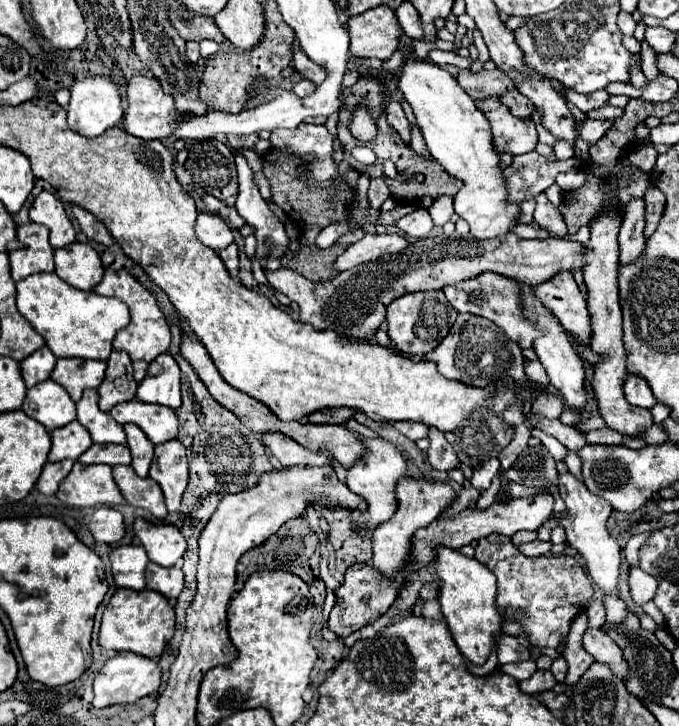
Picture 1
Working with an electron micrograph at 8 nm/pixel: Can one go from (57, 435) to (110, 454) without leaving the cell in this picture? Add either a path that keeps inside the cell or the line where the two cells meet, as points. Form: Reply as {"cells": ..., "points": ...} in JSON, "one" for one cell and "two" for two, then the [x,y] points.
{"cells":"two","points":[[78,460],[80,458],[80,455],[82,455],[84,451],[87,451],[93,445],[93,443]]}

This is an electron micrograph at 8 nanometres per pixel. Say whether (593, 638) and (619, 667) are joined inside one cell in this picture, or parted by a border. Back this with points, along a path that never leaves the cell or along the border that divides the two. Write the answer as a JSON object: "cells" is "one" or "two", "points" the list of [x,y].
{"cells":"one","points":[[608,652]]}

